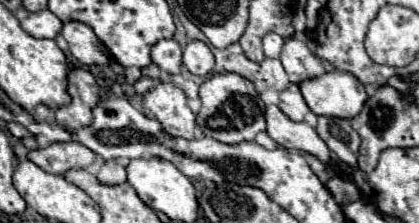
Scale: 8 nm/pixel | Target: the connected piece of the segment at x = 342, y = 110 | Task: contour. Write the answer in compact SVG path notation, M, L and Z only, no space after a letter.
M344 71L302 81L300 91L312 113L338 119L354 119L368 99L364 85Z

